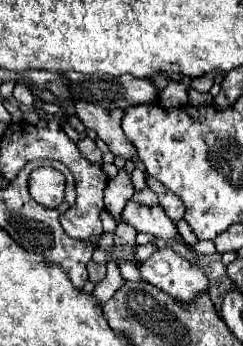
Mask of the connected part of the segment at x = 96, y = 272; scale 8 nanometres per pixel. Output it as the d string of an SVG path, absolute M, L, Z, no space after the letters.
M90 261L86 267L88 267L90 281L92 281L94 285L98 285L100 281L104 281L104 277L106 277L106 269L104 269L102 263L94 263L94 261Z

